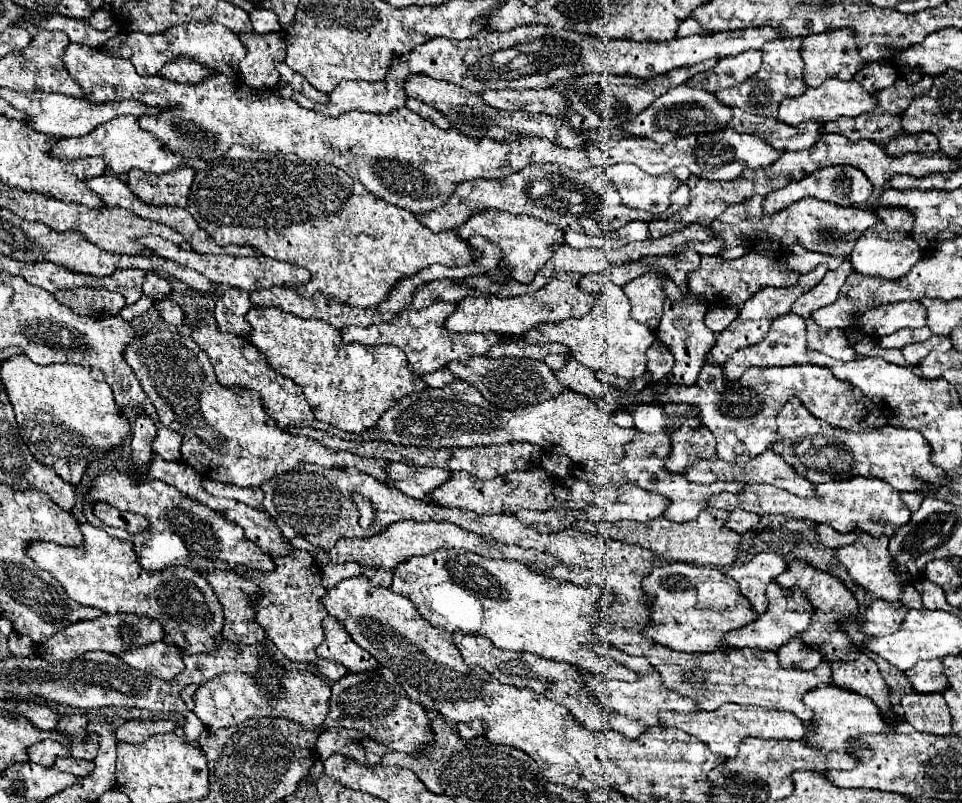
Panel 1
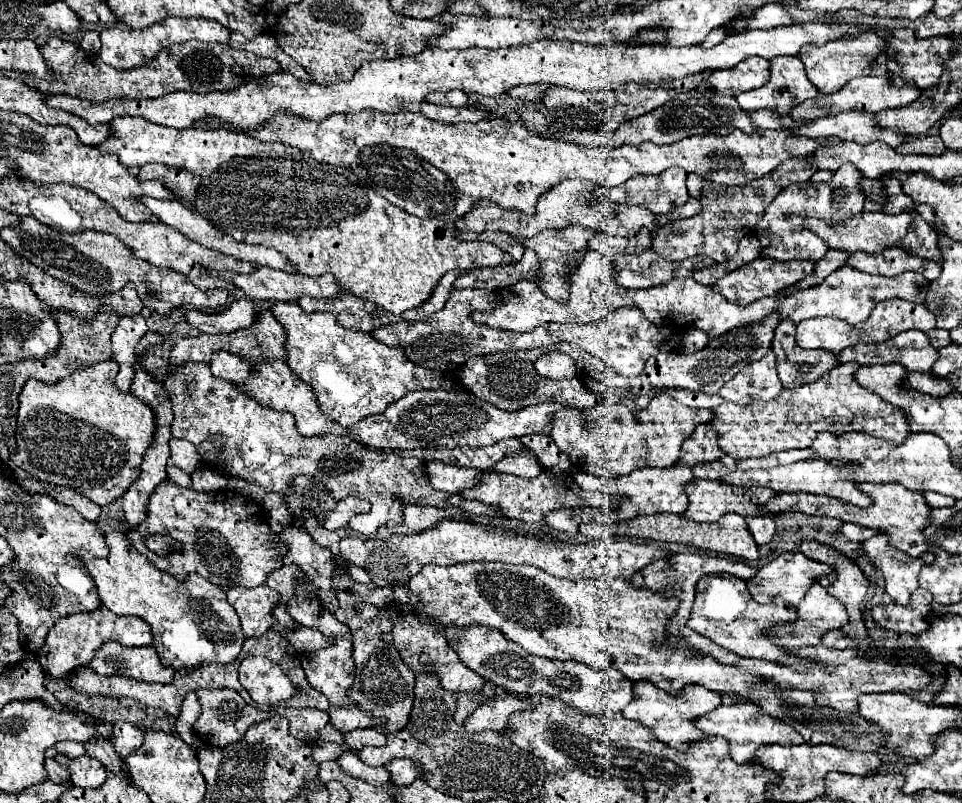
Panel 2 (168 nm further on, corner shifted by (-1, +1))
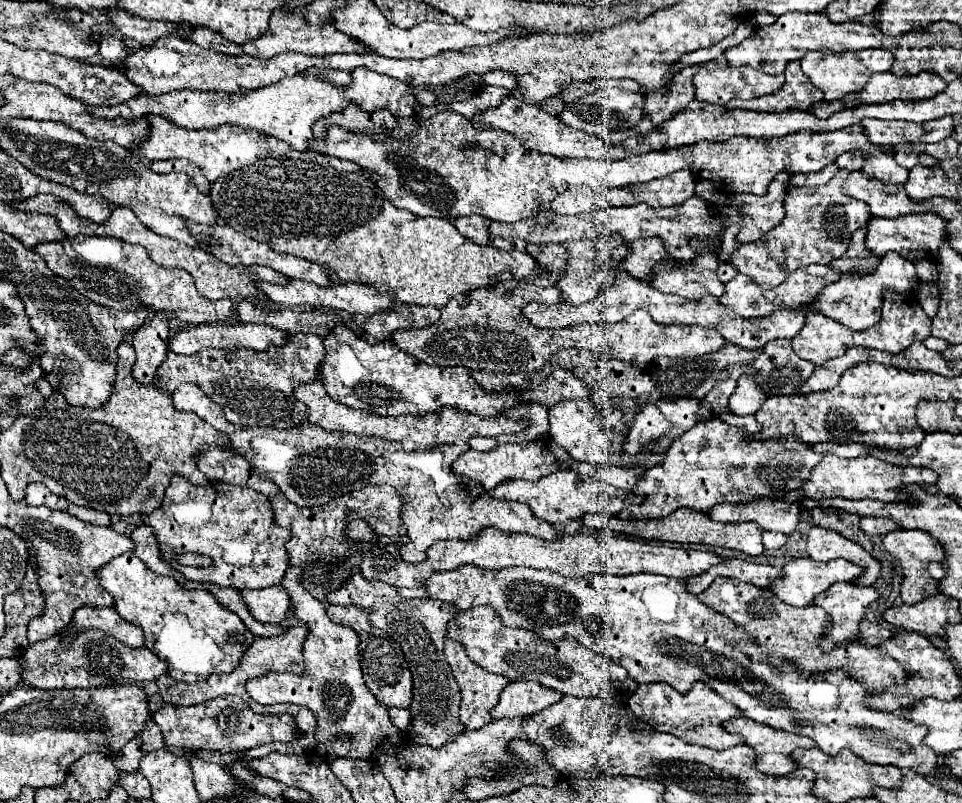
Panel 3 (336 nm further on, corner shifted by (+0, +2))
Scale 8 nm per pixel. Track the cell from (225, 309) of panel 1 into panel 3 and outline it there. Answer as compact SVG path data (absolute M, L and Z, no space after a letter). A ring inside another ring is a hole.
M314 334L292 336L286 346L272 346L266 352L254 352L254 350L240 348L240 350L218 350L214 356L214 350L212 350L210 358L204 358L204 350L200 350L198 354L192 354L192 356L180 356L180 354L168 352L166 360L156 370L156 388L174 392L180 384L192 382L198 388L202 388L202 392L222 408L224 418L228 418L228 422L234 426L242 426L242 428L270 426L270 428L290 430L292 426L308 424L306 404L294 396L294 388L300 384L310 384L314 380L320 380L320 366L322 366L324 356L326 356L326 350L324 350L322 338L318 338Z

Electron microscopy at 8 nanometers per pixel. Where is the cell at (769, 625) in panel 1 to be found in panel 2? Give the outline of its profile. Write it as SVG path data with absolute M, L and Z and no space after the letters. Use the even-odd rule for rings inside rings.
M813 583L807 591L807 595L803 597L803 601L797 605L799 611L799 619L795 619L795 623L779 623L779 627L769 627L767 629L767 639L771 639L771 643L791 649L791 647L813 647L817 645L817 639L831 631L831 629L839 629L847 623L847 611L843 607L843 603L839 603L833 595L829 595L819 583Z

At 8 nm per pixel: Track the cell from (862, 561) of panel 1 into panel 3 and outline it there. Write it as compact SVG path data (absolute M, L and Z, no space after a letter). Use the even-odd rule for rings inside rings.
M898 530L898 532L886 534L882 544L884 544L884 550L890 552L894 558L898 558L904 568L904 582L900 588L900 596L906 604L916 604L928 596L938 594L938 580L934 580L928 574L928 564L930 562L944 562L946 550L938 540L934 540L934 536L930 536L924 530Z

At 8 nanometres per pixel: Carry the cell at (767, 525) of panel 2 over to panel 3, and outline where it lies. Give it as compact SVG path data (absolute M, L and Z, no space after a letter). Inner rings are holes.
M764 530L762 536L764 536L764 546L766 546L766 548L782 548L784 542L786 542L786 536L784 536L784 534L778 534L778 532L768 532L768 530Z

